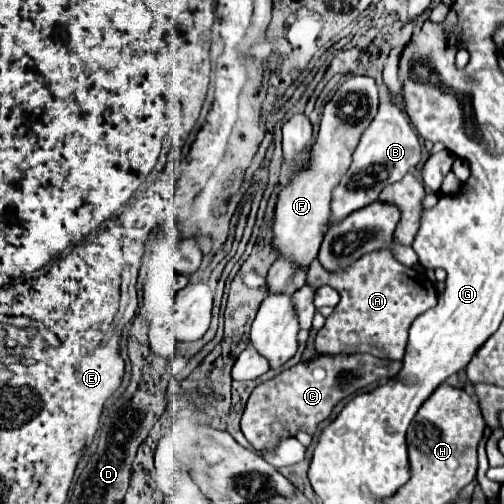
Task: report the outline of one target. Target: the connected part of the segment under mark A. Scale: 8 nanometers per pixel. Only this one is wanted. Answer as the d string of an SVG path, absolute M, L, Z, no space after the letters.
M389 247L379 249L375 253L363 255L359 261L355 261L351 267L339 273L329 273L321 267L321 263L315 259L309 267L309 285L331 285L335 291L339 291L341 301L333 311L333 317L329 317L319 329L315 339L315 349L323 355L335 355L335 353L373 353L375 357L387 357L387 359L403 359L405 345L407 345L407 331L413 323L413 319L427 309L437 305L437 291L435 285L427 279L425 273L409 269L401 265Z

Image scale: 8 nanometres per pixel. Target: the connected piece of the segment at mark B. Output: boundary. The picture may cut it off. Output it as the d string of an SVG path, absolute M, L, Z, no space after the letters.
M391 99L383 101L379 105L379 113L361 135L361 143L353 153L353 163L349 171L343 175L341 183L333 191L333 201L331 201L333 221L339 221L345 215L353 213L355 209L373 203L385 185L401 181L403 175L409 173L409 169L417 167L421 155L423 155L423 141L415 133L405 109L395 105Z

